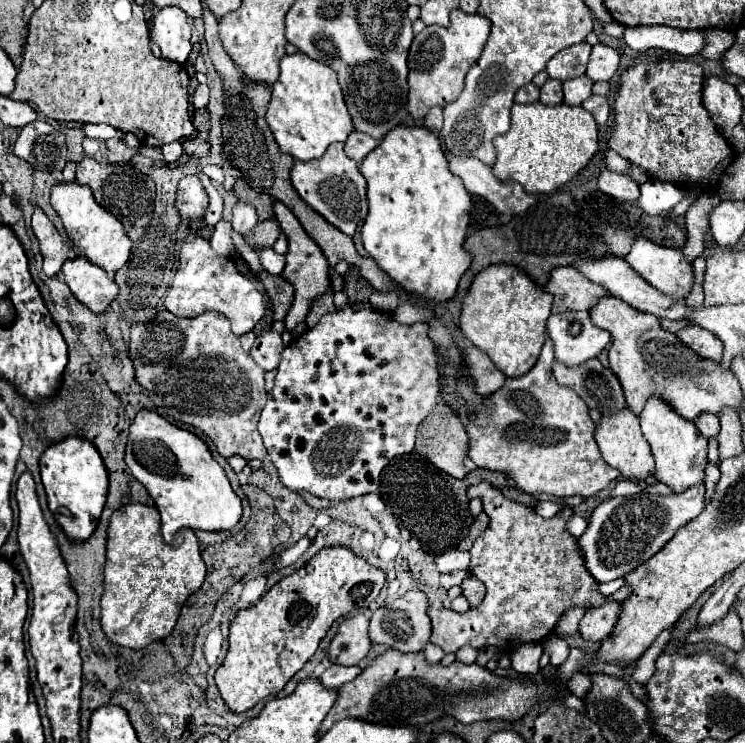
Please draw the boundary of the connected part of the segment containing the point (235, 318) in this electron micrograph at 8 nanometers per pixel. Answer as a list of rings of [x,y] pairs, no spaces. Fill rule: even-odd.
[[[192,236],[180,250],[180,264],[174,282],[166,296],[166,308],[180,318],[194,318],[202,312],[220,312],[232,322],[236,336],[250,332],[264,316],[266,306],[256,284],[236,270],[236,264],[228,256],[220,256],[210,248],[210,242],[202,236]]]

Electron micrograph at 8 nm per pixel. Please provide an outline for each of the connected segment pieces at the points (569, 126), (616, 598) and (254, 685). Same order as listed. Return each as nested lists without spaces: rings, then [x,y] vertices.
[[[542,102],[514,104],[510,120],[512,120],[510,130],[494,138],[494,146],[496,146],[494,174],[500,180],[512,180],[512,182],[522,184],[524,190],[530,194],[550,194],[550,192],[560,190],[598,152],[598,126],[594,122],[594,116],[582,106],[566,106],[564,102],[558,106],[546,106]]]
[[[480,482],[468,490],[468,496],[482,496],[490,526],[470,548],[470,572],[486,586],[484,600],[464,614],[428,608],[432,620],[432,642],[444,652],[456,652],[470,644],[478,650],[498,648],[514,650],[526,642],[544,640],[558,618],[572,606],[594,608],[606,602],[620,602],[626,588],[620,588],[610,600],[598,594],[598,582],[584,568],[578,540],[568,534],[566,520],[572,510],[560,510],[554,518],[542,518],[534,508],[506,498],[492,484]]]
[[[328,546],[322,548],[318,556],[310,558],[300,570],[276,582],[254,606],[238,610],[230,624],[228,654],[222,666],[216,670],[216,686],[226,706],[232,712],[246,712],[262,698],[268,698],[268,694],[280,692],[286,682],[312,658],[332,622],[354,608],[370,604],[380,594],[384,582],[386,572],[356,556],[348,546]]]

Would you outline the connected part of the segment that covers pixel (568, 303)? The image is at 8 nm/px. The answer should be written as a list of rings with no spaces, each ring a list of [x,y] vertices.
[[[574,268],[552,270],[546,290],[554,296],[554,314],[568,310],[590,310],[600,298],[612,296],[610,290],[590,282],[580,270]]]

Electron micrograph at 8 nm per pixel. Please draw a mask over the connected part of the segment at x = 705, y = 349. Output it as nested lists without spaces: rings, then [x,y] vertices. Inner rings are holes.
[[[686,326],[684,330],[678,332],[678,338],[692,348],[694,352],[698,352],[704,358],[710,360],[720,360],[722,358],[722,342],[718,342],[718,338],[714,338],[714,334],[702,330],[702,326]]]

